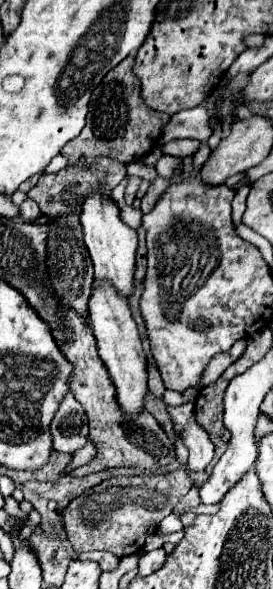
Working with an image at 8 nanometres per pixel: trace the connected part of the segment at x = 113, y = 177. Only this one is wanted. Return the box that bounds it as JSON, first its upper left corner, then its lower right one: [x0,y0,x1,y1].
[28,159,126,317]

